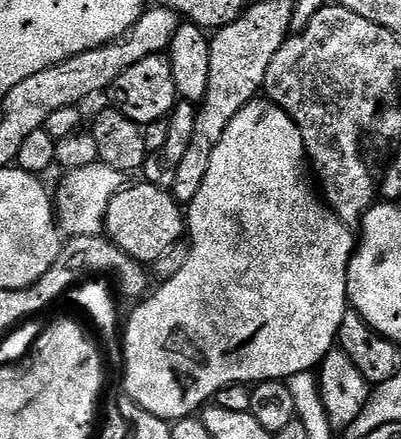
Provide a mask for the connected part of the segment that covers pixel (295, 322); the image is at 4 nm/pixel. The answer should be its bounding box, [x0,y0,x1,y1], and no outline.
[122,100,358,420]

